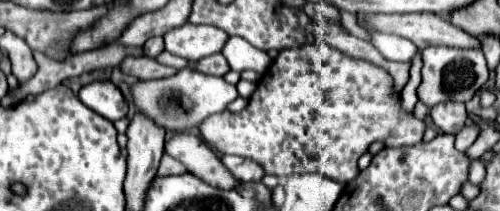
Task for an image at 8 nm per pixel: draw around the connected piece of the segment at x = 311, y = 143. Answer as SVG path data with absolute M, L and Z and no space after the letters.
M321 42L303 44L281 50L267 72L257 82L257 90L249 104L239 114L215 114L199 126L201 138L219 154L243 156L257 162L265 174L289 176L295 172L321 172L323 176L349 184L357 178L357 160L373 142L383 142L386 147L415 146L423 142L425 122L413 112L403 110L401 94L395 90L391 74L367 60L355 60L341 50Z

